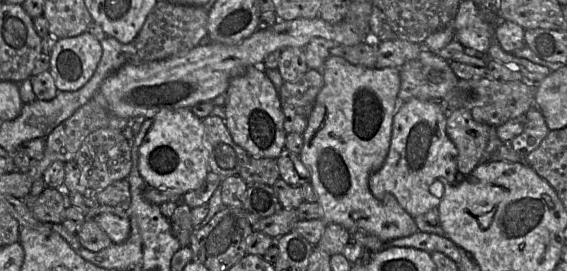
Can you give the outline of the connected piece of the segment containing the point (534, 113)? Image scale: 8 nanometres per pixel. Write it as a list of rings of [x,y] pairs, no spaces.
[[[535,105],[525,113],[525,117],[524,130],[509,142],[511,148],[523,157],[535,150],[550,131],[544,116]]]

